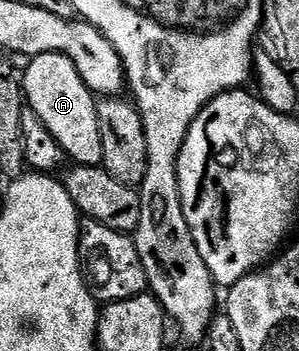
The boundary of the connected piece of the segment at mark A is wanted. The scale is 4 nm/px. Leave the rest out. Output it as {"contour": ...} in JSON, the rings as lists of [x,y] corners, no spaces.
{"contour":[[[45,52],[29,61],[26,73],[21,73],[25,103],[37,114],[40,122],[56,138],[59,146],[75,165],[101,165],[102,139],[98,125],[98,106],[95,93],[82,81],[82,75],[67,56]]]}

